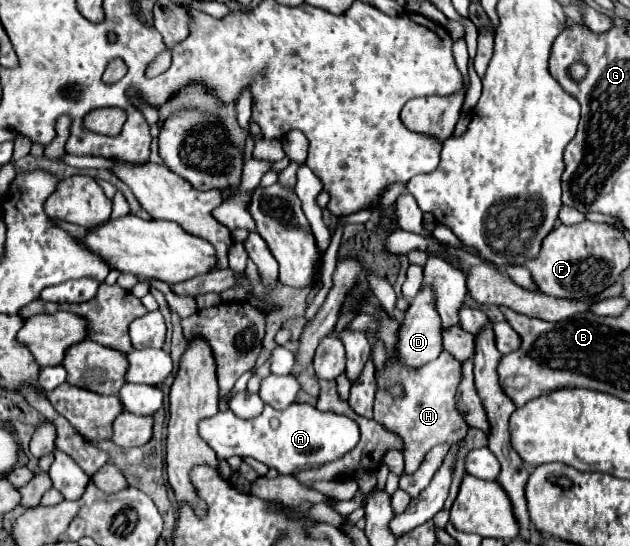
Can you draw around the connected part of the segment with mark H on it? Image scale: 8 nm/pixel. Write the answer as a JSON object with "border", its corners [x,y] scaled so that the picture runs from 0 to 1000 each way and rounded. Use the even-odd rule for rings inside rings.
{"border":[[[581,555],[571,562],[571,570],[578,573],[603,573],[606,588],[603,588],[603,603],[597,614],[584,614],[584,625],[587,632],[594,628],[594,621],[606,621],[613,628],[613,639],[616,639],[616,661],[613,661],[613,672],[610,679],[597,683],[597,694],[600,694],[600,720],[597,720],[597,734],[594,734],[594,771],[600,771],[603,778],[616,782],[619,789],[632,793],[644,815],[644,826],[641,826],[641,866],[657,866],[667,848],[670,848],[670,837],[676,837],[676,830],[692,819],[692,815],[702,815],[702,811],[711,811],[711,815],[721,815],[727,811],[740,789],[743,789],[743,775],[730,764],[730,756],[724,753],[724,734],[721,734],[721,723],[724,723],[724,709],[730,701],[730,661],[724,661],[714,647],[702,643],[702,650],[695,658],[689,658],[686,665],[676,665],[673,672],[667,676],[657,676],[657,679],[648,679],[644,672],[632,672],[632,668],[622,668],[622,650],[625,650],[625,632],[629,632],[629,610],[632,610],[632,599],[635,592],[629,584],[619,584],[610,577],[610,570],[590,555]],[[622,701],[638,701],[641,705],[641,716],[644,723],[638,731],[622,731],[610,709],[613,705],[622,705]]]}

